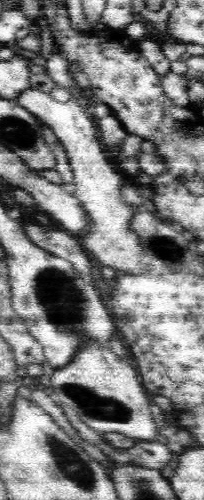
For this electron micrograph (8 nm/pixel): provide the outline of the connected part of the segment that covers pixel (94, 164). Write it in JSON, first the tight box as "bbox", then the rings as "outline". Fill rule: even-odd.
{"bbox":[16,88,151,273],"outline":[[[29,88],[16,98],[16,103],[42,120],[61,141],[74,175],[71,192],[83,205],[88,216],[88,230],[80,240],[83,248],[91,250],[101,265],[111,266],[119,273],[145,273],[151,269],[143,262],[143,249],[137,235],[131,231],[132,206],[121,199],[123,178],[113,170],[108,156],[103,152],[104,145],[95,118],[78,105],[74,95],[64,102],[55,100],[49,93]]]}

